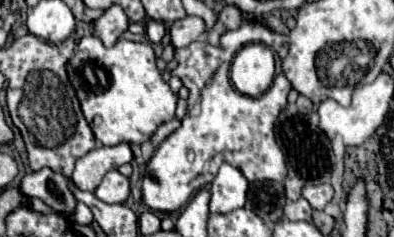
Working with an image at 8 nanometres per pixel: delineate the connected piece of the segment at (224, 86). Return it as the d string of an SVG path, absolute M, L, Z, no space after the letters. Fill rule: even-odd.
M243 22L237 30L227 30L221 36L219 46L197 40L181 50L175 50L177 68L171 70L171 76L177 76L189 90L189 110L187 116L181 120L181 126L159 144L147 164L141 192L143 202L151 210L179 210L187 204L194 192L213 181L225 162L233 164L235 168L242 168L242 173L250 183L263 180L281 182L286 178L286 158L274 134L274 127L279 112L287 106L287 94L291 90L291 84L281 74L259 98L237 92L237 88L231 86L229 62L235 52L249 42L261 42L267 48L275 50L281 58L285 58L289 46L287 36L273 32L259 22Z

